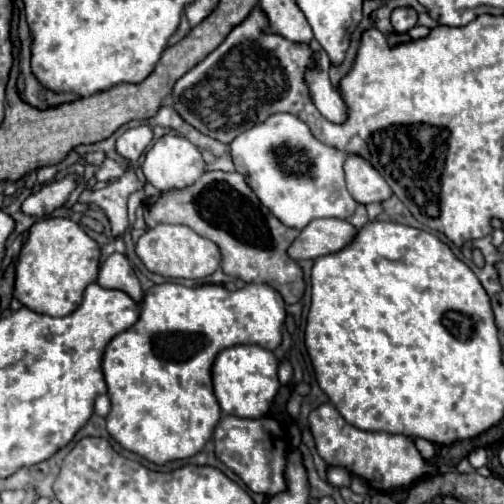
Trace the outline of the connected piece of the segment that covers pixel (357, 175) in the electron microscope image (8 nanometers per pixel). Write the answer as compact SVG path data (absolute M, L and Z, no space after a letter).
M348 154L344 172L348 190L358 204L366 206L372 202L384 202L392 196L392 190L386 180L364 158Z

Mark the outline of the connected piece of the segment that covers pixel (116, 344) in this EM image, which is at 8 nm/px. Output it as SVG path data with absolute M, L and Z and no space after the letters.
M182 284L152 286L142 300L138 322L114 336L104 352L102 370L110 398L106 428L110 436L126 450L156 464L190 458L200 452L212 438L222 412L212 388L212 364L216 356L238 344L256 344L274 352L282 344L284 318L286 304L268 284L246 284L234 292L218 284L204 284L196 288L186 288Z

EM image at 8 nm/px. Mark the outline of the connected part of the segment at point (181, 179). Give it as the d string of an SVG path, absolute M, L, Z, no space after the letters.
M166 134L148 150L146 160L142 164L142 172L156 190L170 192L192 186L206 172L206 164L202 160L200 150L194 144L190 144L186 138L180 138L176 134Z

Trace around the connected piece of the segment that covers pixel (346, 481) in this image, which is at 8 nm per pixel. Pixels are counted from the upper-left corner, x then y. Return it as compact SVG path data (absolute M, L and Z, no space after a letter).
M328 468L328 480L336 488L348 488L350 486L350 474L344 468Z

